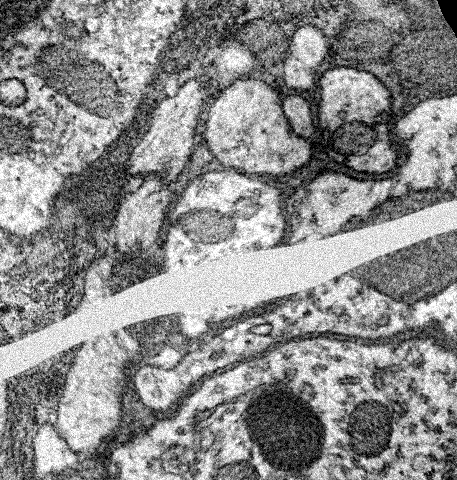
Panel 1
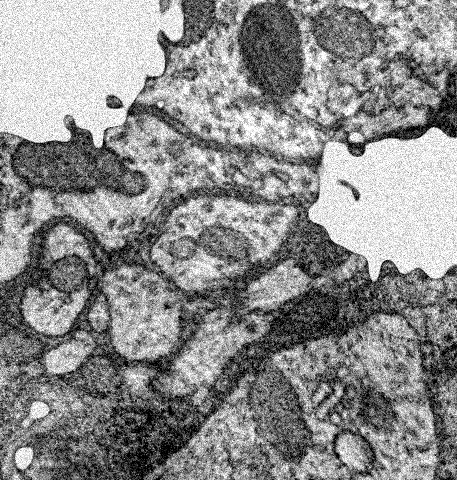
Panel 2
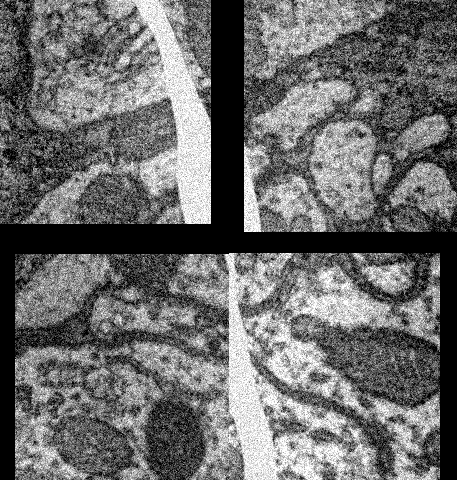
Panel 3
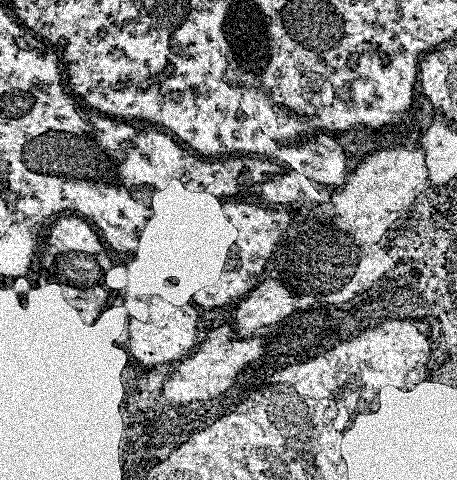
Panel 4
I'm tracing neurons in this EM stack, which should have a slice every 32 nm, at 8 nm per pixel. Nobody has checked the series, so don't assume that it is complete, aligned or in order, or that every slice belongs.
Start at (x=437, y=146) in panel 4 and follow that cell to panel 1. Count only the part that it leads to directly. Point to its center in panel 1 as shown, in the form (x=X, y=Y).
(x=51, y=454)

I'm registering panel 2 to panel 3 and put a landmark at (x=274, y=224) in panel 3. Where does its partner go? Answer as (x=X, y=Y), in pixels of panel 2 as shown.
(x=218, y=246)

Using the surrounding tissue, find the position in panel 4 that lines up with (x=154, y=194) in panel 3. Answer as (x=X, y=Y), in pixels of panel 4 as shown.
(x=275, y=281)

